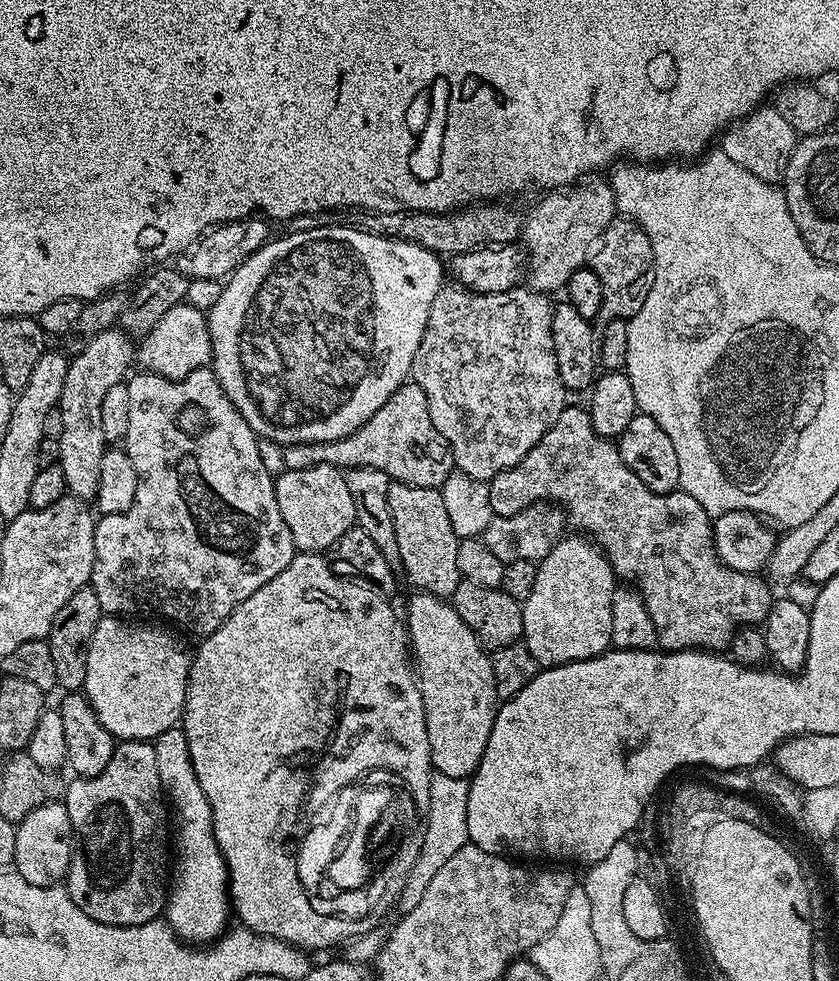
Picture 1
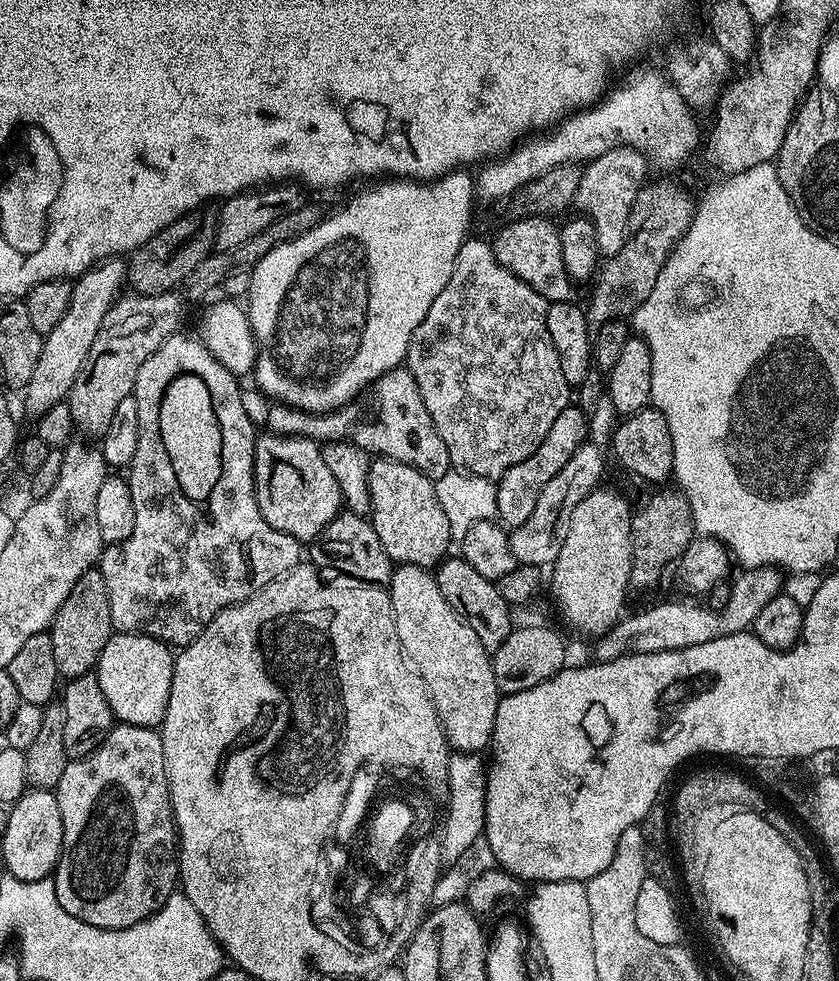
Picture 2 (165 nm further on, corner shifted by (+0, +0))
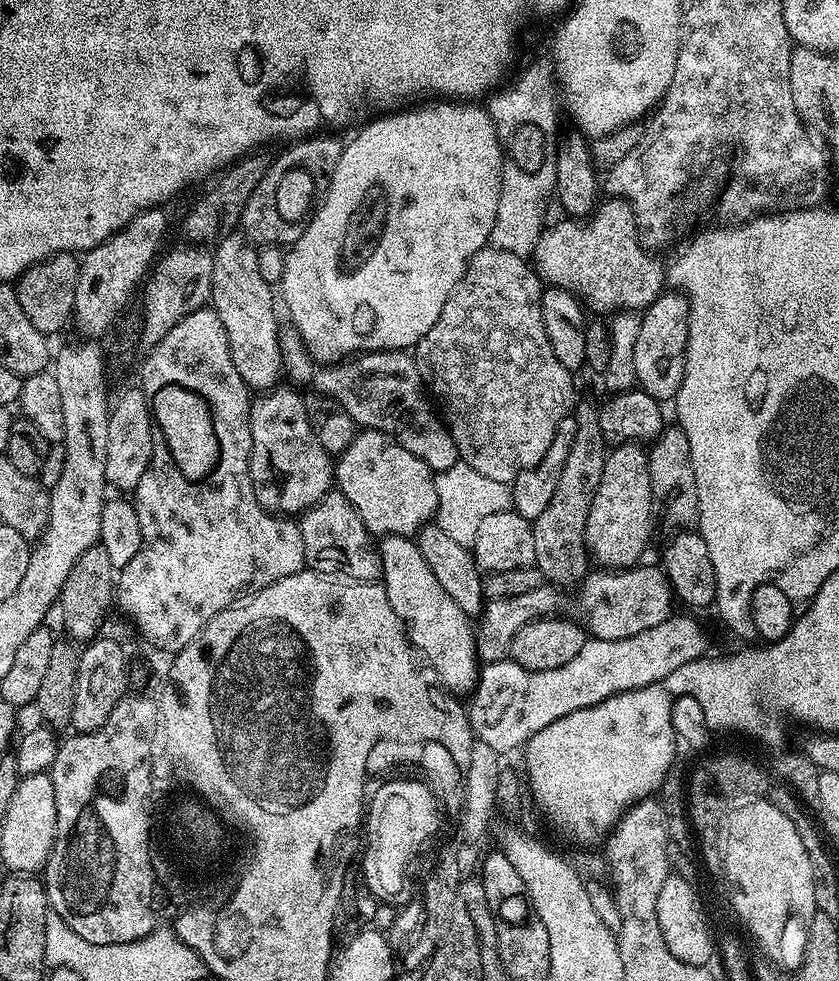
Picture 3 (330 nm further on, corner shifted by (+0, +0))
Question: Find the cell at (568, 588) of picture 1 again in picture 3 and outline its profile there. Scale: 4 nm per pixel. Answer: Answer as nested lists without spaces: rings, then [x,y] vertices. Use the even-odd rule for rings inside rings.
[[[639,443],[613,447],[606,458],[606,466],[602,466],[602,480],[598,482],[598,490],[594,490],[590,514],[586,518],[584,541],[588,547],[589,557],[595,563],[597,560],[600,563],[597,565],[604,570],[623,570],[639,565],[640,555],[647,550],[648,539],[652,536],[652,516],[654,517],[654,509],[647,451]]]

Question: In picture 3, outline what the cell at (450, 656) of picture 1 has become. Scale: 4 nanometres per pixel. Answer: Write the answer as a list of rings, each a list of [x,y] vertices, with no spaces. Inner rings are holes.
[[[385,536],[379,541],[382,570],[382,583],[394,614],[404,627],[408,643],[424,656],[441,684],[453,694],[469,693],[476,684],[478,661],[473,621],[458,605],[454,598],[446,594],[446,589],[438,583],[434,570],[422,558],[415,539],[410,536]]]

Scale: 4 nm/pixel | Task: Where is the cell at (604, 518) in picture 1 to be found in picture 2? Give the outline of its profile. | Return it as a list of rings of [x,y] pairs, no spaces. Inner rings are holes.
[[[569,406],[558,414],[554,426],[550,426],[550,434],[542,438],[542,446],[530,454],[530,458],[522,458],[518,466],[510,466],[506,474],[502,474],[499,480],[495,481],[496,493],[498,494],[498,520],[505,528],[511,530],[522,526],[530,514],[534,511],[534,505],[538,503],[538,494],[570,462],[570,458],[588,440],[589,417],[578,406]]]

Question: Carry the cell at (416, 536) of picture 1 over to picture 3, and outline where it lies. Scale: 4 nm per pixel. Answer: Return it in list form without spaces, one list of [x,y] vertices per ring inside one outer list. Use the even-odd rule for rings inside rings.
[[[373,428],[357,431],[350,446],[335,457],[334,484],[376,538],[415,537],[436,515],[438,490],[432,468],[422,458],[414,458],[406,446]]]

